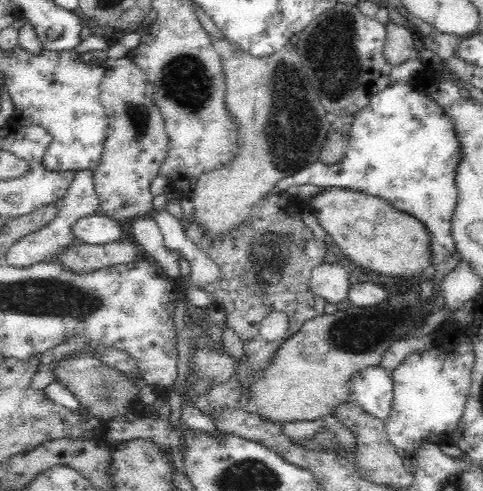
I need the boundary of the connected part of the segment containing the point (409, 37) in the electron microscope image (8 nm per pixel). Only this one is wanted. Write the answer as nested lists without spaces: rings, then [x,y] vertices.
[[[388,23],[387,37],[383,46],[384,59],[393,67],[415,58],[412,30],[401,25]]]

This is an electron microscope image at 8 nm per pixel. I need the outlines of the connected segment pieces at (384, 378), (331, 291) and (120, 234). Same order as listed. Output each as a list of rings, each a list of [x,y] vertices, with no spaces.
[[[364,367],[351,378],[351,398],[363,409],[384,421],[392,412],[393,380],[382,367]]]
[[[320,264],[311,271],[309,288],[324,298],[325,302],[338,302],[346,298],[350,286],[349,272],[340,264]]]
[[[88,215],[71,225],[74,237],[86,244],[102,245],[127,238],[124,225],[104,215]]]

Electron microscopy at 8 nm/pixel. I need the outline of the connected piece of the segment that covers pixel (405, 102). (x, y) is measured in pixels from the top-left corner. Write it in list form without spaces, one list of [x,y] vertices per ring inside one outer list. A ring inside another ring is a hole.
[[[394,83],[388,85],[386,88],[380,89],[380,92],[377,92],[375,95],[371,96],[368,106],[359,110],[355,115],[353,115],[353,121],[349,130],[349,143],[347,149],[345,150],[344,158],[336,164],[324,164],[318,159],[314,164],[310,164],[306,168],[302,168],[300,172],[294,174],[294,176],[289,176],[288,179],[282,179],[280,182],[277,182],[273,190],[273,194],[286,190],[288,186],[296,184],[312,184],[312,186],[320,187],[346,187],[350,191],[360,191],[364,194],[368,194],[384,201],[388,202],[395,210],[404,212],[413,218],[416,218],[421,224],[424,224],[425,230],[431,238],[430,252],[433,256],[439,257],[444,255],[445,258],[450,258],[454,256],[455,252],[455,243],[454,238],[452,237],[452,218],[454,212],[456,212],[458,193],[455,185],[455,175],[456,175],[456,166],[458,166],[458,160],[460,160],[460,146],[459,140],[456,138],[455,128],[452,125],[452,120],[448,119],[448,116],[444,115],[442,112],[442,107],[436,103],[436,100],[432,100],[430,93],[426,89],[419,89],[416,87],[415,83]]]

